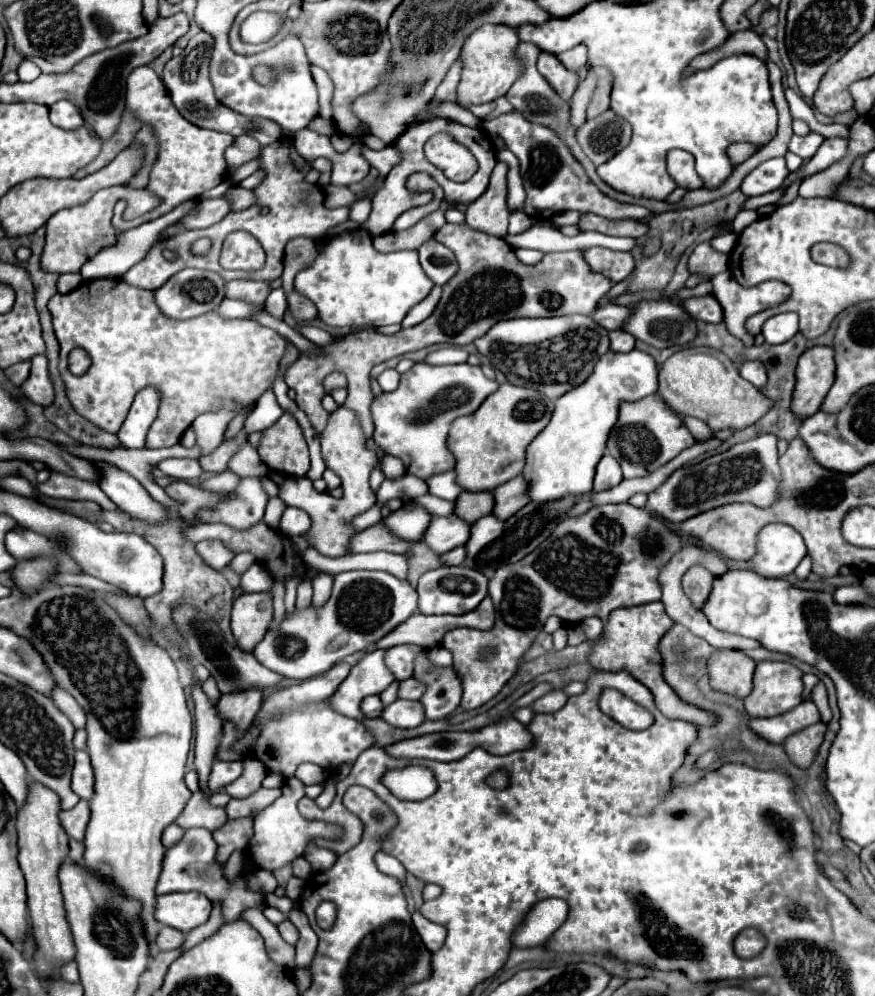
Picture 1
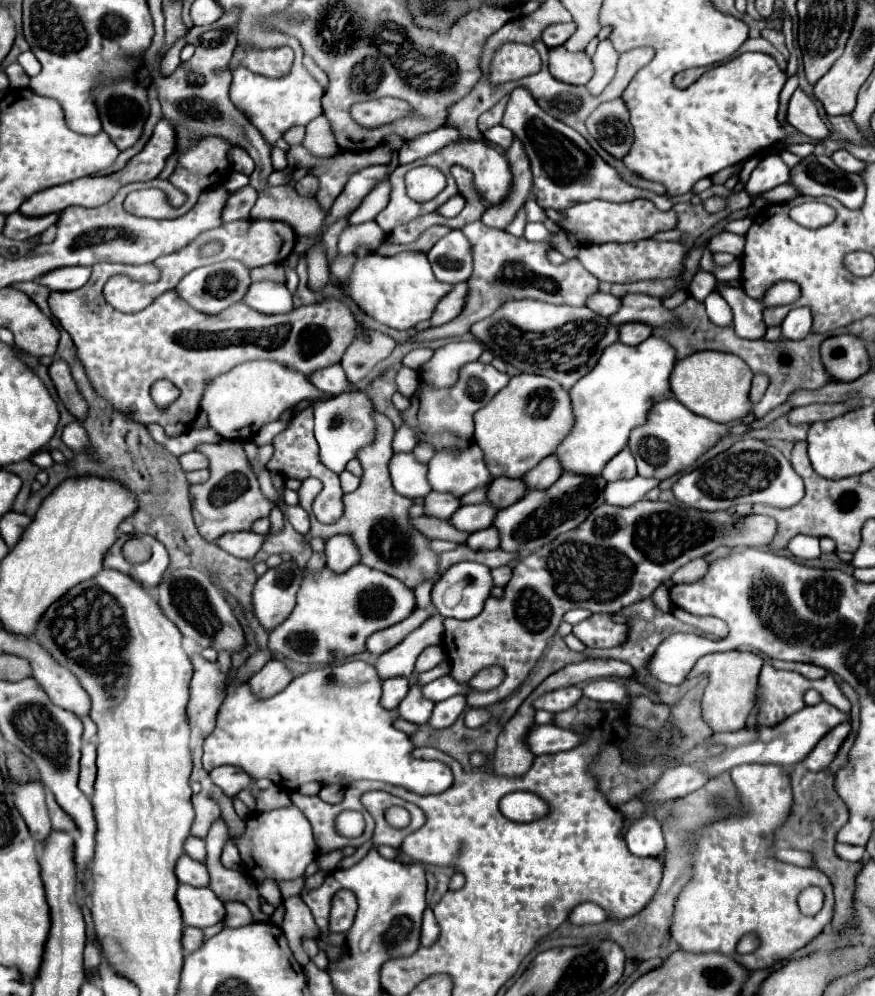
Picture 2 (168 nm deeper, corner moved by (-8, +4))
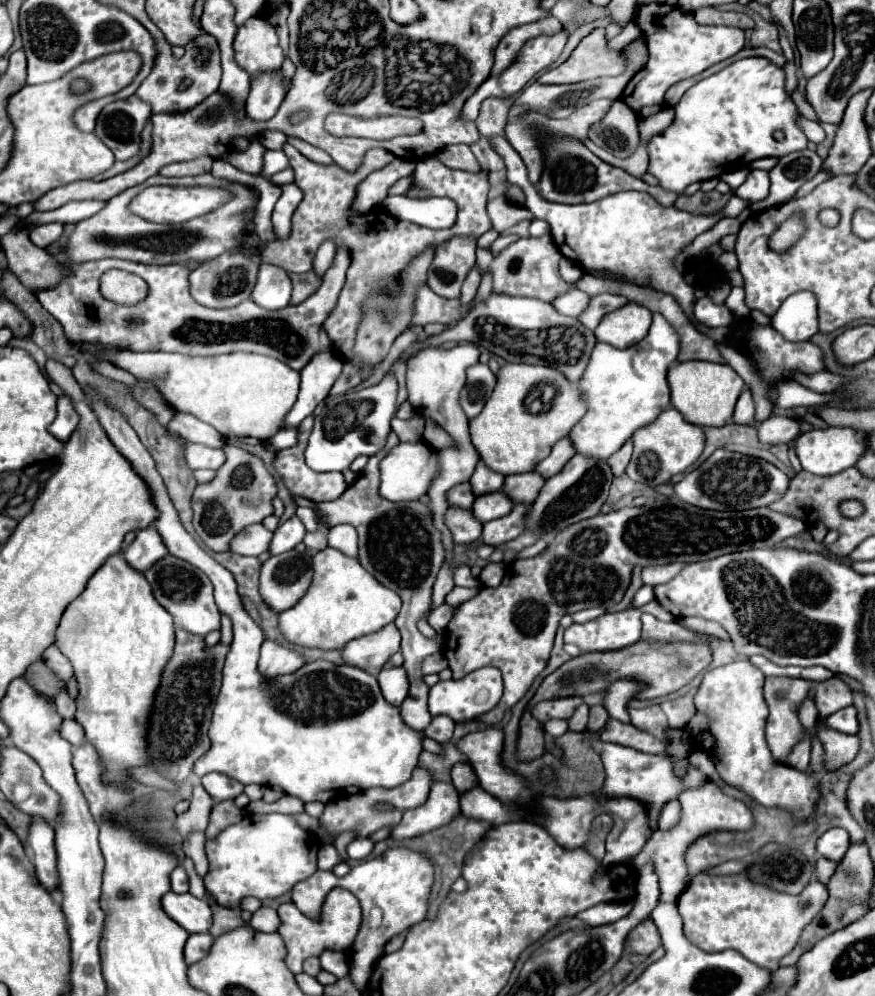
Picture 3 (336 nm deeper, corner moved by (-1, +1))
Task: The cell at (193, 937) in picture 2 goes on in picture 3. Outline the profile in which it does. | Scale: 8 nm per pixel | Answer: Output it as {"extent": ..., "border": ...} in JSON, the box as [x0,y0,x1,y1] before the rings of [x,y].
{"extent":[185,932,213,964],"border":[[[203,932],[203,934],[191,934],[187,944],[185,944],[185,962],[187,964],[193,964],[197,960],[201,960],[209,948],[213,944],[213,936],[209,932]]]}

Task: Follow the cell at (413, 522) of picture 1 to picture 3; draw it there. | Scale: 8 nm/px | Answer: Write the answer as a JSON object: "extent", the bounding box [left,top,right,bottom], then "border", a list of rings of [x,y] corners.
{"extent":[447,482,475,510],"border":[[[465,482],[465,484],[457,484],[453,486],[449,492],[447,492],[447,502],[449,506],[453,508],[463,508],[463,510],[469,510],[473,506],[473,500],[475,496],[471,494],[471,486]]]}

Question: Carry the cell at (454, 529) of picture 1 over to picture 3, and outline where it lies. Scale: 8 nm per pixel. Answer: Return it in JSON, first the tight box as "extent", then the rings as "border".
{"extent":[473,492,513,522],"border":[[[493,492],[493,494],[483,494],[479,498],[475,498],[473,502],[473,516],[479,522],[491,522],[497,518],[503,518],[509,514],[509,510],[513,510],[513,500],[509,500],[505,494],[501,492]]]}

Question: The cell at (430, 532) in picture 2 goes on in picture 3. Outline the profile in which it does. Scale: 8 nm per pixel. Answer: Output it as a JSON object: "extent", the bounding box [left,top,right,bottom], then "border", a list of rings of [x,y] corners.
{"extent":[445,508,481,544],"border":[[[449,508],[445,512],[445,526],[451,530],[455,544],[473,544],[481,536],[481,522],[469,510]]]}

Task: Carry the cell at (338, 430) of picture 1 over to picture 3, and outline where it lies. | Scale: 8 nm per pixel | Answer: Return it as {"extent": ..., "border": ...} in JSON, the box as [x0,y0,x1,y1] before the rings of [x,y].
{"extent":[315,432,443,730],"border":[[[395,432],[389,434],[385,450],[373,454],[365,466],[365,470],[357,476],[357,480],[341,494],[341,498],[333,502],[315,504],[317,522],[321,530],[333,528],[333,524],[351,524],[359,534],[359,564],[373,574],[383,586],[395,590],[401,600],[401,612],[395,618],[395,626],[401,630],[401,652],[403,652],[403,668],[409,676],[409,694],[405,702],[399,706],[401,718],[413,730],[423,730],[431,722],[431,714],[427,708],[427,692],[429,686],[423,682],[421,660],[427,654],[439,652],[437,638],[425,638],[417,630],[417,620],[429,612],[431,588],[437,578],[437,572],[443,564],[443,544],[441,534],[431,522],[429,506],[423,502],[389,502],[379,494],[379,462],[385,458],[389,448],[397,446],[399,438]]]}

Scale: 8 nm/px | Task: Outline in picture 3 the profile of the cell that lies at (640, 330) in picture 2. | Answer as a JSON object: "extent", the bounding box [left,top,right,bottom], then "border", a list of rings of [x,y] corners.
{"extent":[597,302,653,348],"border":[[[629,302],[627,306],[607,314],[597,326],[597,342],[611,344],[615,348],[629,348],[645,338],[651,326],[653,314],[645,306]]]}

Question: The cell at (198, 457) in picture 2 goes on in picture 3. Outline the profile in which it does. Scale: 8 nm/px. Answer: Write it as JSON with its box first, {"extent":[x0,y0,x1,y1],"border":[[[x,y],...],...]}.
{"extent":[185,444,225,470],"border":[[[187,444],[185,460],[191,470],[199,470],[199,468],[217,470],[225,462],[225,456],[223,456],[221,448],[209,448],[203,444]]]}

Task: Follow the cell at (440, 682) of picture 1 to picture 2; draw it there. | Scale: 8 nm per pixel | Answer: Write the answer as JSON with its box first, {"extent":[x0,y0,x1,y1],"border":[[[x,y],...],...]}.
{"extent":[428,695,466,729],"border":[[[456,695],[442,703],[436,703],[428,725],[434,729],[446,729],[456,723],[456,719],[464,713],[464,709],[466,709],[466,697],[462,697],[462,695]]]}

